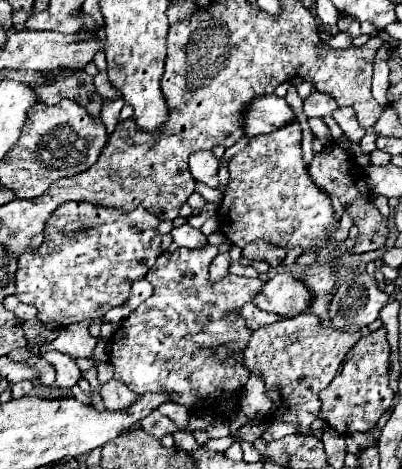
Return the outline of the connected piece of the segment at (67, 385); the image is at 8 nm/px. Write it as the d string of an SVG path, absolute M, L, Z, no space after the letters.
M49 351L43 355L57 371L57 381L55 381L55 387L59 389L71 389L73 385L77 385L77 381L81 379L81 371L75 363L73 357L69 355L63 355L59 351Z

